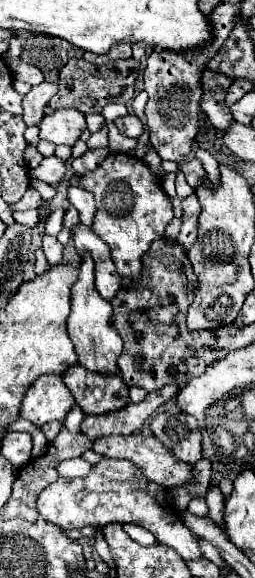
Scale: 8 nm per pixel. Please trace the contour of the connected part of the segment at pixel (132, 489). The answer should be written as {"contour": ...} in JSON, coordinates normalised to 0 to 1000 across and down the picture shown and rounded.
{"contour":[[[400,794],[376,801],[345,825],[259,829],[235,825],[220,836],[188,839],[149,863],[149,884],[196,905],[235,908],[251,919],[290,912],[408,912],[424,905],[533,905],[580,915],[620,939],[675,946],[714,967],[784,967],[792,953],[753,926],[753,919],[682,891],[651,867],[651,846],[580,836],[541,808],[518,808],[494,794]]]}

